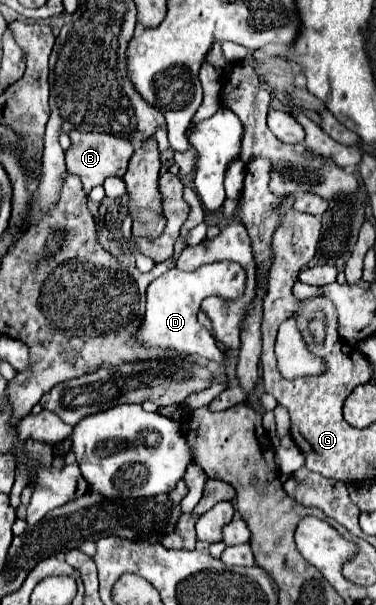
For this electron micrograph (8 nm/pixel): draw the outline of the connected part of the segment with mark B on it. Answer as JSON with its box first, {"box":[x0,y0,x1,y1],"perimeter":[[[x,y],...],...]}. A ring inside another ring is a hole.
{"box":[65,131,133,193],"perimeter":[[[71,131],[71,147],[65,153],[67,159],[67,171],[77,175],[83,181],[85,193],[89,193],[93,187],[103,185],[107,177],[123,177],[129,165],[129,159],[133,155],[133,145],[127,139],[109,135],[109,133],[87,133],[87,131]]]}

